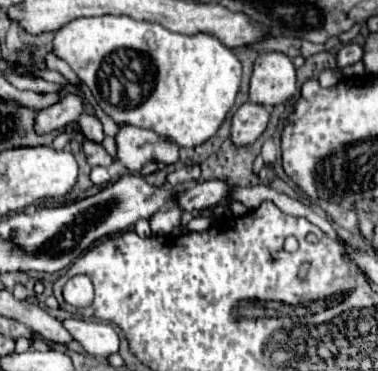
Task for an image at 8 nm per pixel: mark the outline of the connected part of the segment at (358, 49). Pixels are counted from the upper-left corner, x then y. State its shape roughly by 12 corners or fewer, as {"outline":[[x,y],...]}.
{"outline":[[346,44],[336,54],[338,68],[362,58],[362,46]]}

